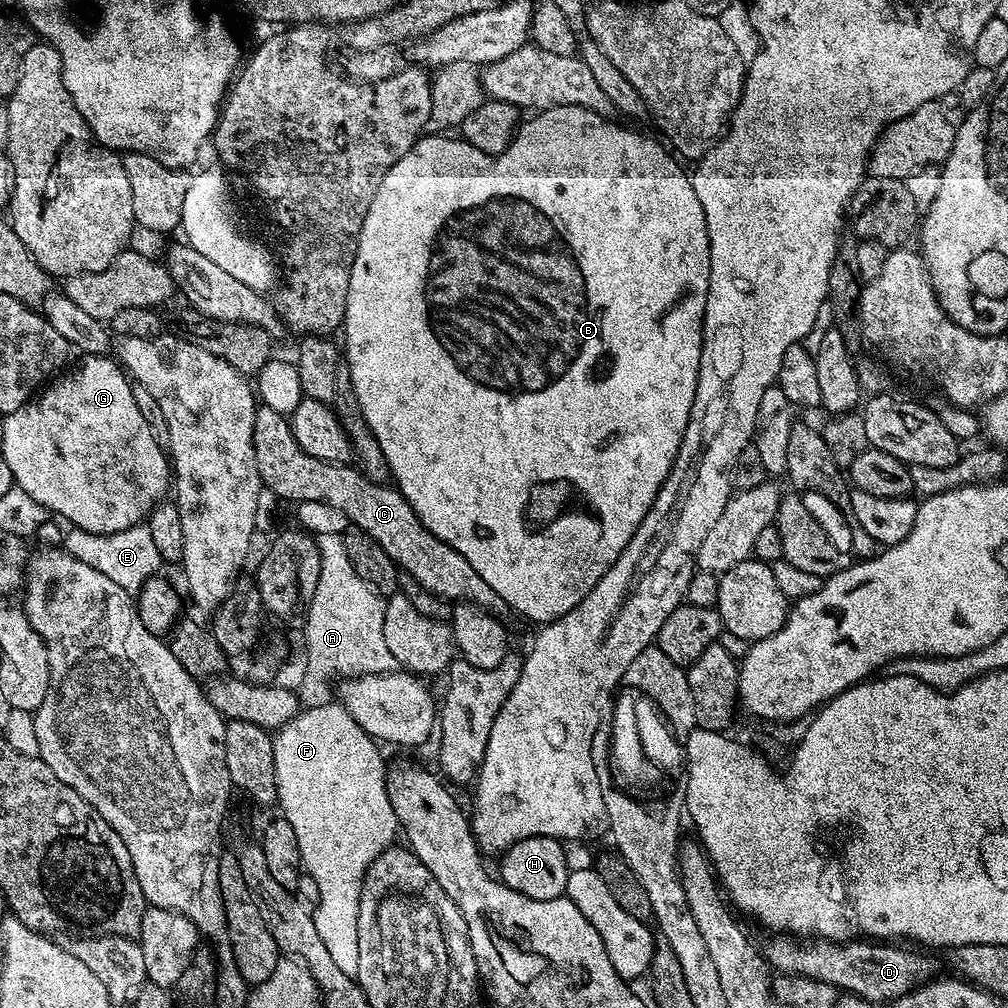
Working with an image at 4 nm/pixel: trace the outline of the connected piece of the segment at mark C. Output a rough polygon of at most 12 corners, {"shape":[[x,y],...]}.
{"shape":[[256,409],[260,483],[326,502],[449,602],[509,615],[399,488],[310,458],[278,410]]}

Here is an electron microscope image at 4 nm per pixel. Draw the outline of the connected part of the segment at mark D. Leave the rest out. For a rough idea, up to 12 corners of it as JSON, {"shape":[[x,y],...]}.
{"shape":[[864,938],[763,945],[777,973],[887,1005],[927,984],[934,957]]}

